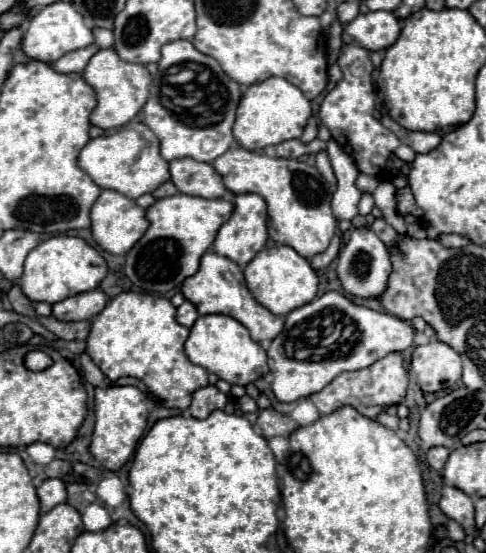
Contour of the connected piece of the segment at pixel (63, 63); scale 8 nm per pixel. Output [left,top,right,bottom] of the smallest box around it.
[52,45,98,73]

